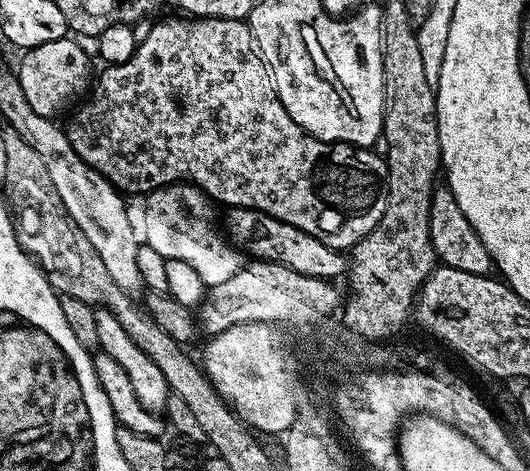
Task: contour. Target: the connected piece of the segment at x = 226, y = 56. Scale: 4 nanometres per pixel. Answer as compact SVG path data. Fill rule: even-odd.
M176 18L180 19L164 19L161 23L153 22L146 41L136 45L136 51L128 61L105 66L105 71L100 76L95 76L90 94L80 103L85 102L81 105L80 112L69 123L66 123L68 140L74 153L78 153L78 157L82 157L82 161L86 161L86 165L90 165L95 171L105 175L117 191L127 193L129 196L132 194L144 197L149 191L155 191L157 187L166 187L170 183L183 181L199 187L209 199L217 204L225 203L225 208L251 207L253 211L261 211L270 217L278 217L278 221L286 221L290 225L318 237L327 247L337 249L355 247L356 242L369 235L374 229L374 225L378 225L382 213L386 213L388 165L385 156L383 154L375 155L375 150L367 147L353 147L351 143L327 143L321 139L315 139L309 131L301 129L294 121L294 117L290 117L290 113L286 113L276 92L272 72L269 71L264 56L256 46L256 38L252 36L252 31L245 20Z

